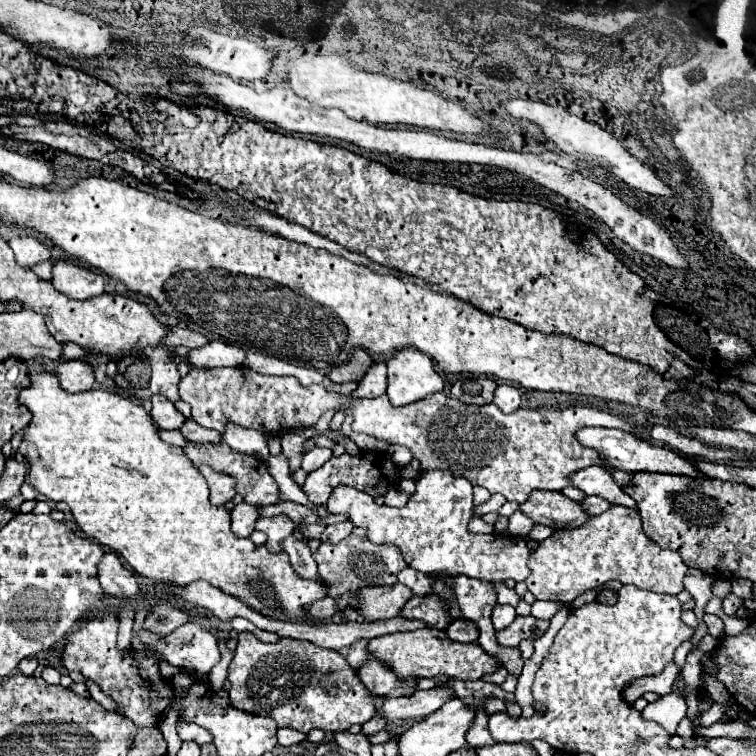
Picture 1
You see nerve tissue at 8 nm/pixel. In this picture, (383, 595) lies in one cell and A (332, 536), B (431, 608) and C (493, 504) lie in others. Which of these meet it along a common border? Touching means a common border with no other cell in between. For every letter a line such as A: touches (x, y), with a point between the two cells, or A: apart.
A: apart
B: touches (403, 605)
C: apart

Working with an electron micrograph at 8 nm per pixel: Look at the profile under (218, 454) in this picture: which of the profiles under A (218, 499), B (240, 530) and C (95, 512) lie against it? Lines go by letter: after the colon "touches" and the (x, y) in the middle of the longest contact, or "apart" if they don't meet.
A: touches (222, 473)
B: touches (250, 504)
C: touches (188, 458)

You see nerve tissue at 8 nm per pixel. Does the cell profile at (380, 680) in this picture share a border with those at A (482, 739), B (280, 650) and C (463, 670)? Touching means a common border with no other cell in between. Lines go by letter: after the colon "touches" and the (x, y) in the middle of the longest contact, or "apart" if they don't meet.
A: apart
B: touches (364, 685)
C: touches (390, 668)

